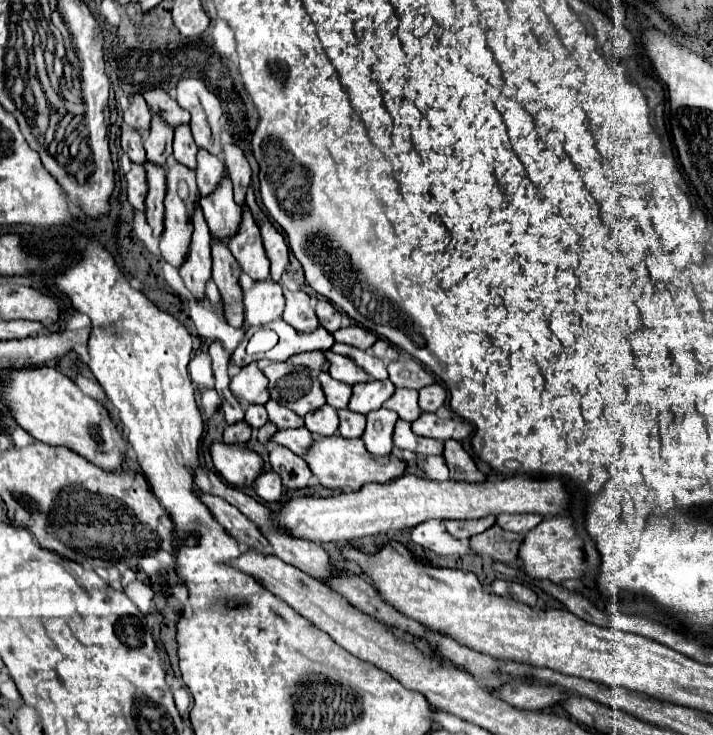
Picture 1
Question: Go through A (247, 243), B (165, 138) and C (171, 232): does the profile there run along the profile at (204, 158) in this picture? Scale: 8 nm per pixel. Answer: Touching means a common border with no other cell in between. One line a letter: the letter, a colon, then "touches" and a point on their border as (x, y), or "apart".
A: apart
B: apart
C: touches (196, 183)

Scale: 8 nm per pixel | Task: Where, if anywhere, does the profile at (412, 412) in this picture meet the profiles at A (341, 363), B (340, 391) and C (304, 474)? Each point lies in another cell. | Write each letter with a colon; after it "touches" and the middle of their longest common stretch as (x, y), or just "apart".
A: apart
B: apart
C: apart

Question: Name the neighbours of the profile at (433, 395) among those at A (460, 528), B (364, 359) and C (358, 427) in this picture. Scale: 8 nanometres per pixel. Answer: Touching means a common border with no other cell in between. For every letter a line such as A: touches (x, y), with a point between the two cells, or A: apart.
A: apart
B: apart
C: apart

